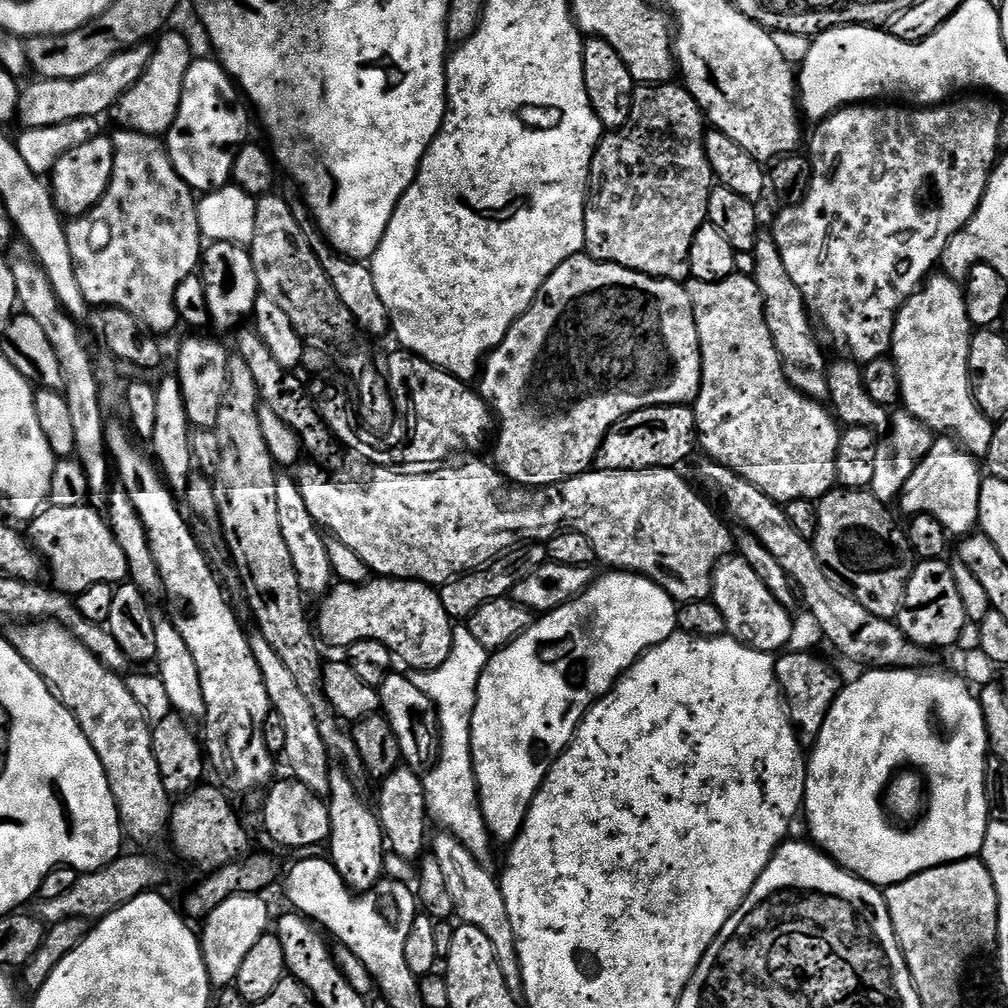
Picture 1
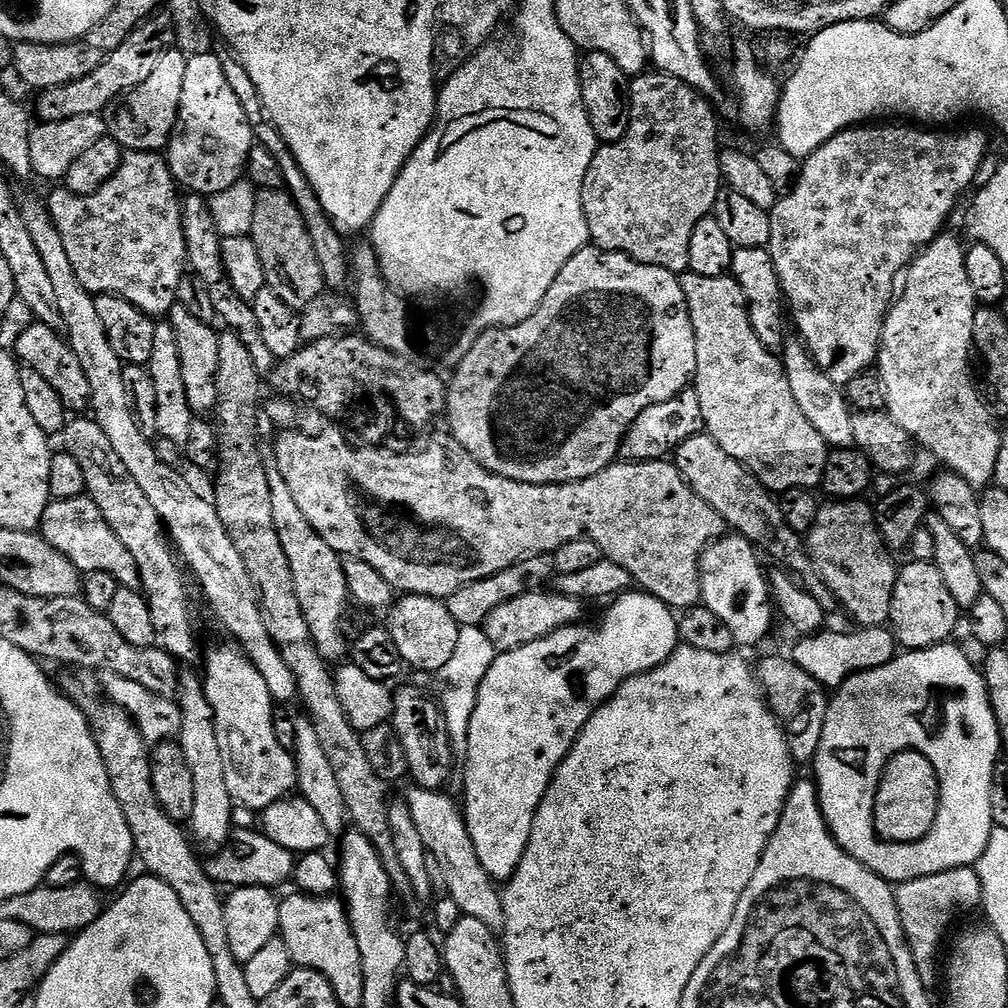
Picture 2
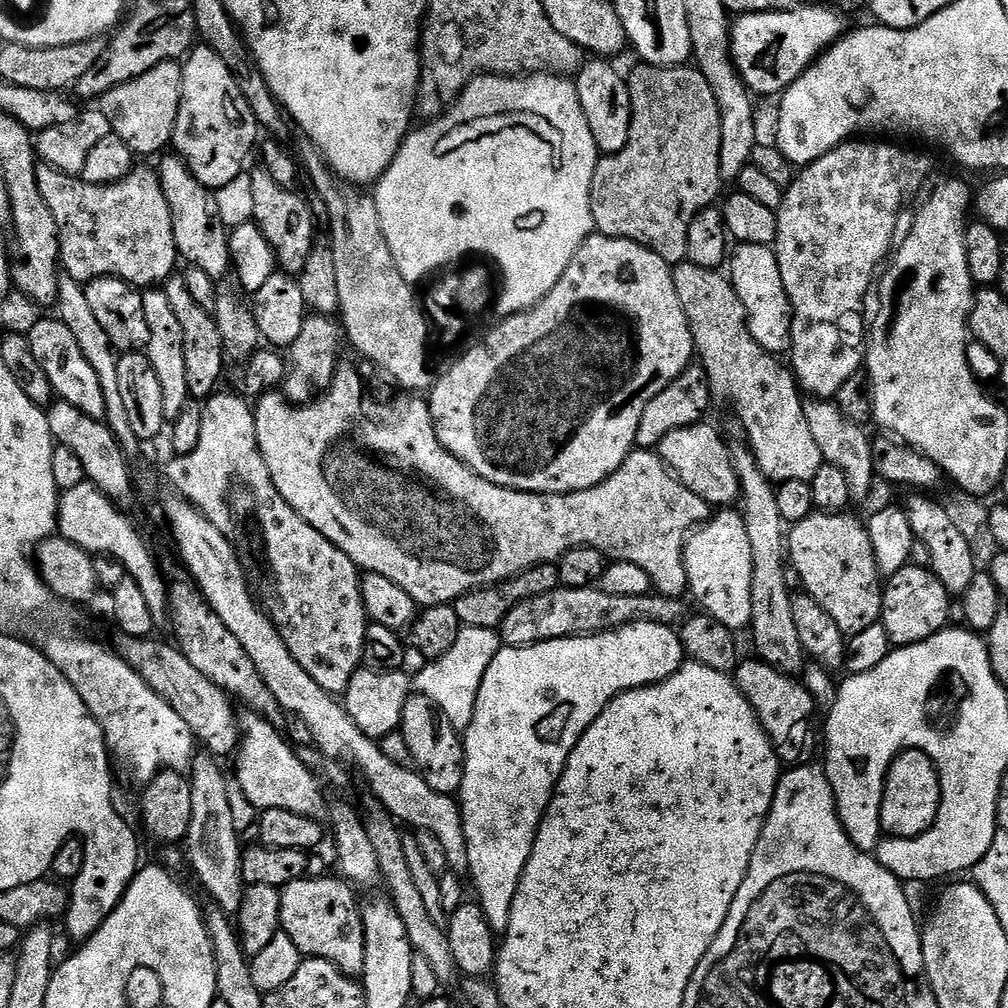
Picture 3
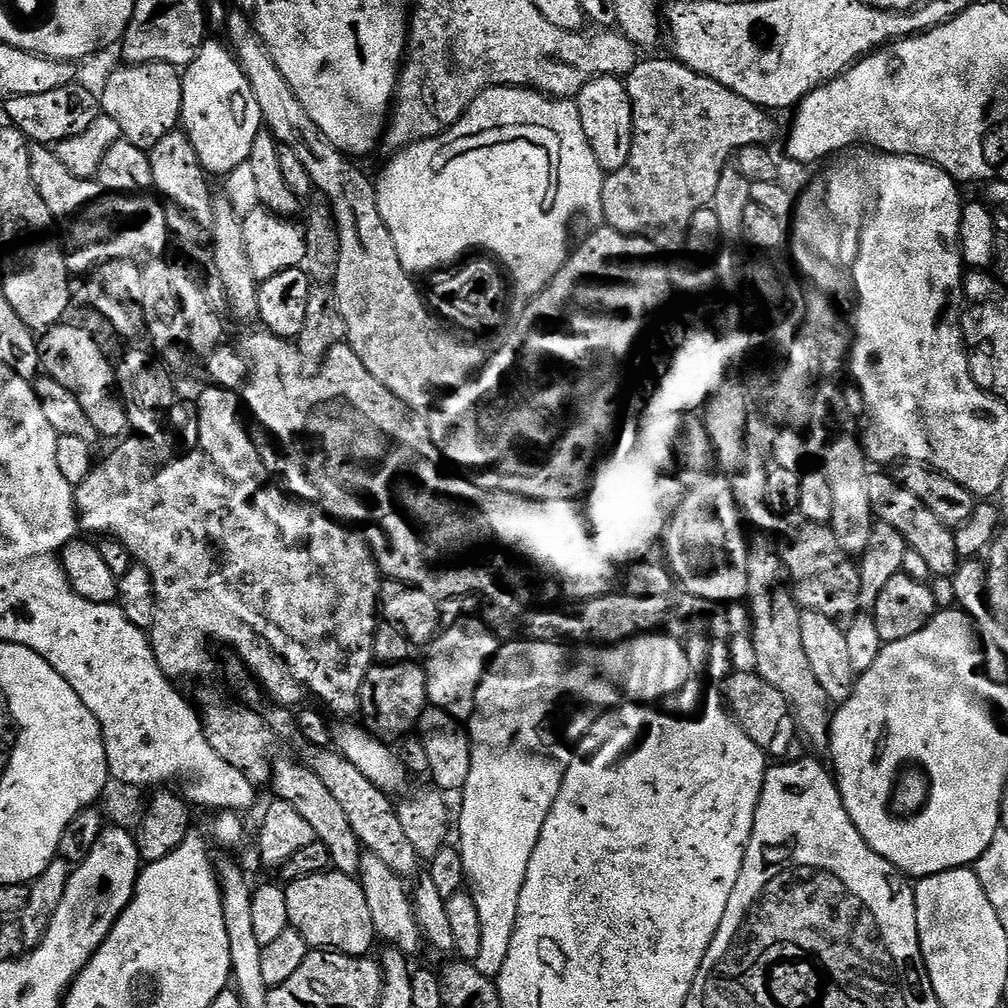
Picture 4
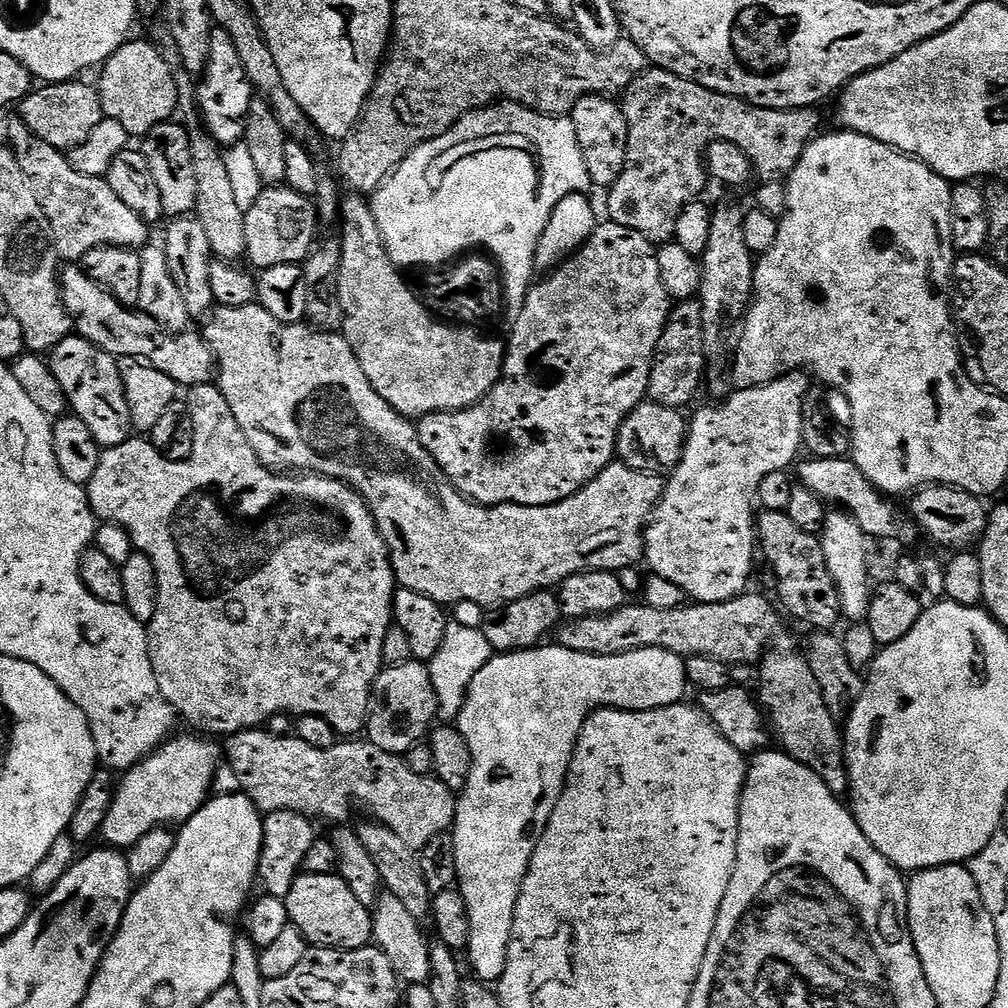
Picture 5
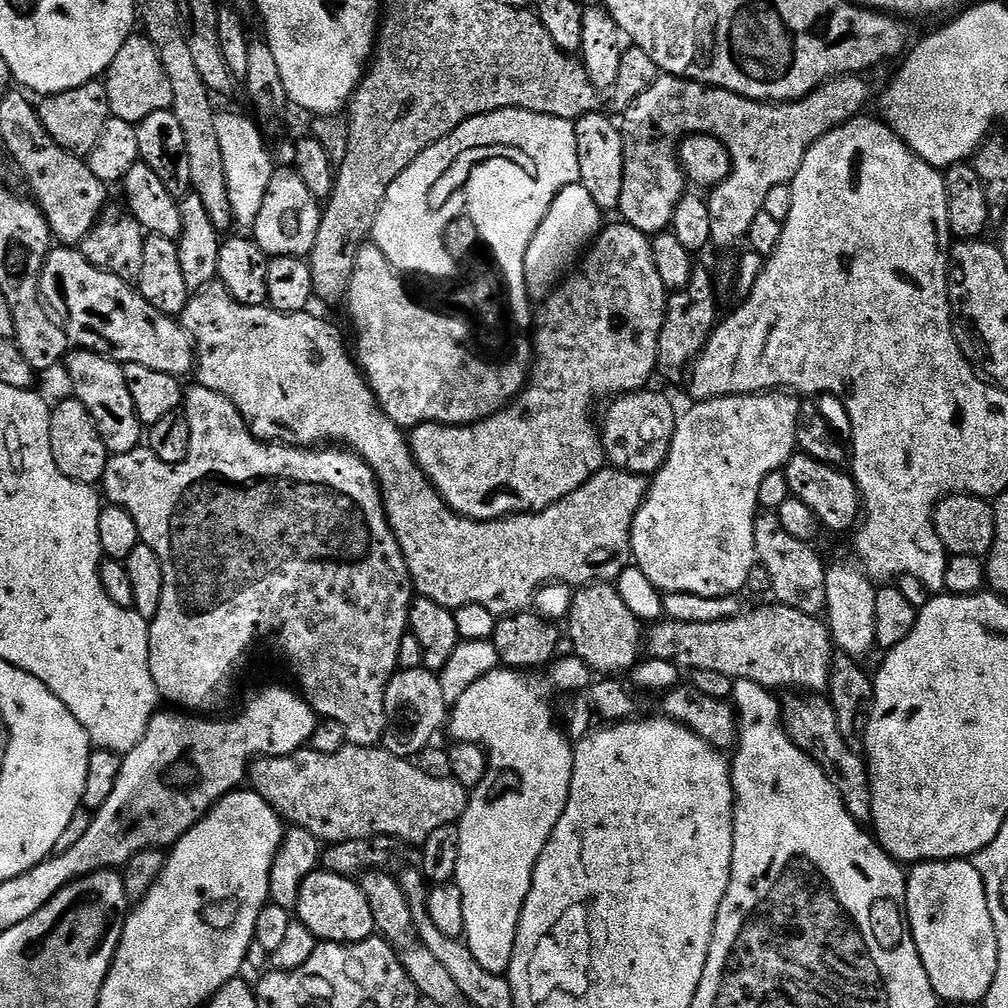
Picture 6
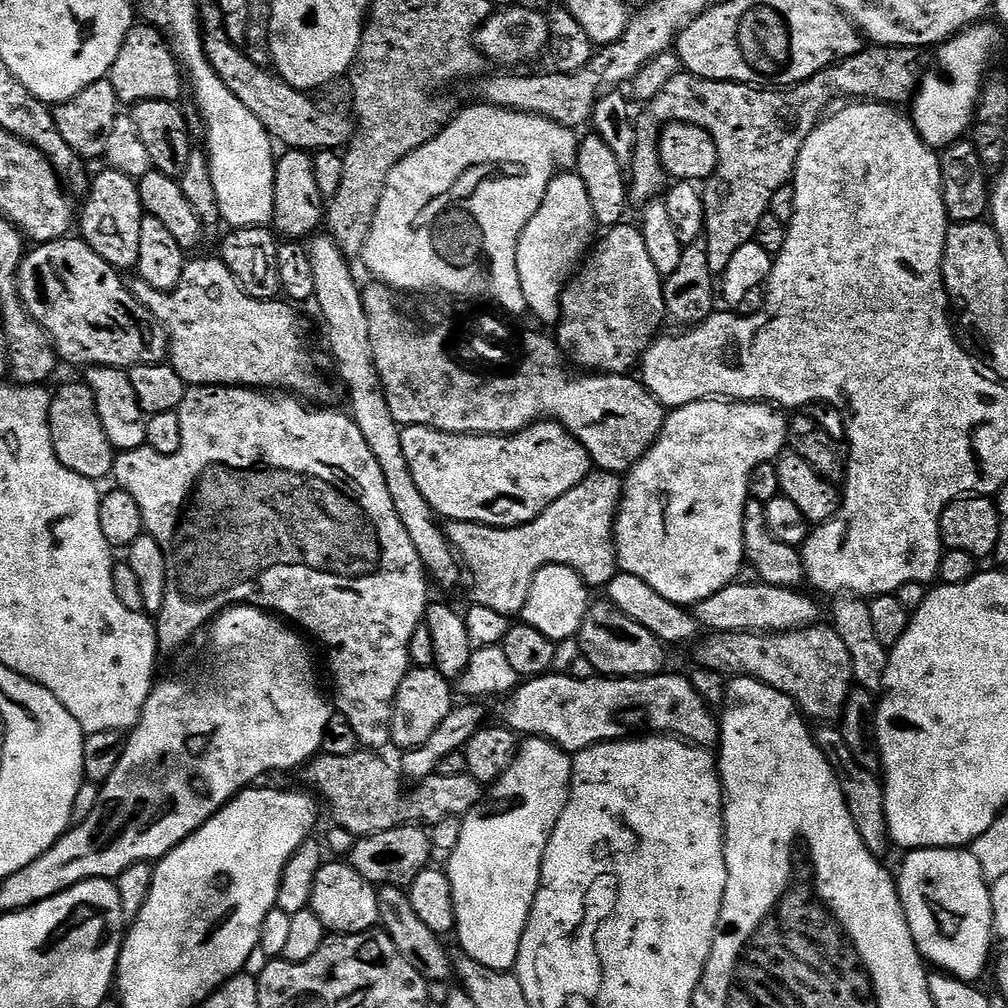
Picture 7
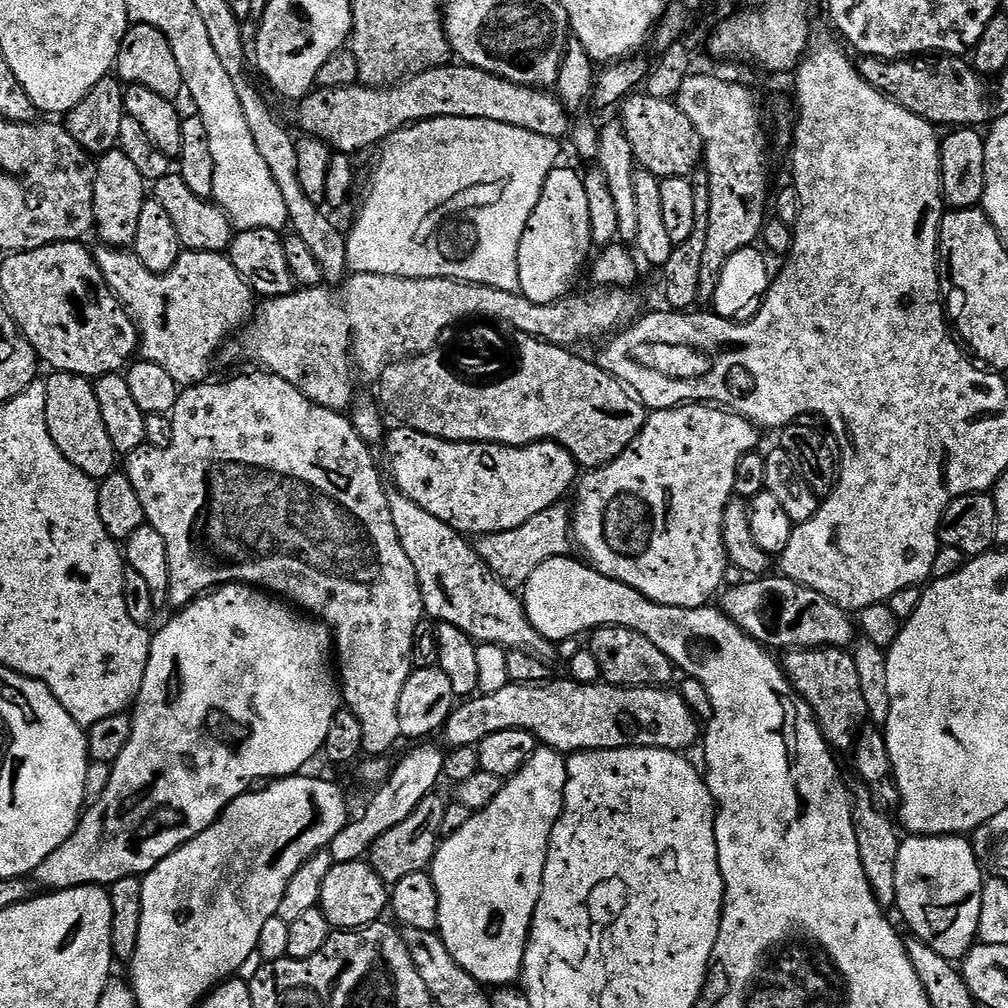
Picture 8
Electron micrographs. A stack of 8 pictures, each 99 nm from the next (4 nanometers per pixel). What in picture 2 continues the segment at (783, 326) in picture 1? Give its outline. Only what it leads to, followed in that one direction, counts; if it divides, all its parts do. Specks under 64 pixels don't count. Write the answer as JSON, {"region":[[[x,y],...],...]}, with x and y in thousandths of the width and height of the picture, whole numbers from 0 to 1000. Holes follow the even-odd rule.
{"region":[[[782,335],[776,346],[776,360],[780,379],[784,379],[784,391],[788,391],[788,399],[792,399],[792,407],[800,411],[800,419],[815,431],[822,445],[844,444],[847,441],[847,406],[841,400],[838,386],[823,376],[814,365],[810,362],[804,347],[793,335]]]}

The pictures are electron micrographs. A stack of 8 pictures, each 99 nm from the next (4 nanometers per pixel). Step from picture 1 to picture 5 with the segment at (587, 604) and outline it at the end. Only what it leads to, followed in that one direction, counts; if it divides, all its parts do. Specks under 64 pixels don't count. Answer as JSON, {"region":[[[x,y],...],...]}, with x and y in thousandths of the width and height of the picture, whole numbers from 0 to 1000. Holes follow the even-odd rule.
{"region":[[[533,641],[530,643],[523,643],[517,647],[501,647],[499,649],[489,650],[486,657],[482,657],[482,661],[478,661],[478,665],[474,665],[474,669],[470,669],[470,677],[466,677],[466,685],[462,688],[462,696],[458,700],[456,710],[451,714],[451,721],[456,723],[458,732],[462,732],[462,740],[466,740],[466,748],[468,749],[468,763],[466,764],[466,772],[464,778],[460,781],[459,786],[455,787],[452,795],[452,815],[447,822],[446,828],[450,831],[450,843],[454,843],[454,867],[452,868],[452,877],[454,878],[454,884],[458,887],[458,891],[462,895],[462,903],[466,907],[466,935],[462,941],[462,949],[468,955],[468,960],[472,963],[471,971],[479,974],[485,978],[491,977],[497,970],[498,966],[502,962],[502,954],[504,953],[504,943],[506,942],[506,935],[508,934],[508,920],[510,919],[510,903],[514,899],[514,887],[516,886],[516,880],[518,875],[522,871],[524,866],[524,860],[526,859],[526,851],[530,847],[530,843],[534,839],[534,835],[538,831],[538,827],[542,823],[542,819],[546,815],[546,808],[550,808],[550,804],[554,800],[554,796],[558,792],[558,784],[560,783],[560,777],[563,771],[563,761],[567,755],[567,749],[571,743],[571,737],[575,731],[575,726],[579,722],[579,718],[583,715],[584,710],[588,706],[595,705],[596,702],[614,702],[616,706],[640,706],[641,704],[649,704],[650,702],[660,702],[661,700],[669,700],[676,697],[680,693],[679,686],[685,683],[685,678],[682,671],[682,661],[680,659],[680,652],[673,649],[665,649],[665,645],[653,645],[652,643],[634,643],[633,645],[625,645],[624,647],[618,647],[617,649],[609,649],[608,651],[590,651],[589,649],[581,649],[580,647],[570,647],[569,645],[562,645],[555,641]]]}

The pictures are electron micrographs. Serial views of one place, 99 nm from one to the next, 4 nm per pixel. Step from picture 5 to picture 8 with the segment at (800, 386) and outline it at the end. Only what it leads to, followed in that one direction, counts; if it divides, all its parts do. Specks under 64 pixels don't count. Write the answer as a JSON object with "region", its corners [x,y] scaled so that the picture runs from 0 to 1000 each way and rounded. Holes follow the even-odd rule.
{"region":[[[684,399],[675,402],[674,405],[653,405],[644,412],[643,418],[637,423],[633,435],[609,454],[601,462],[590,466],[583,466],[574,473],[573,487],[571,492],[571,504],[569,503],[569,536],[576,544],[578,555],[586,563],[595,567],[601,573],[609,573],[637,589],[641,589],[643,595],[648,595],[650,599],[660,599],[661,601],[673,601],[674,603],[696,603],[703,598],[702,595],[710,586],[715,586],[714,578],[718,575],[718,570],[724,567],[722,551],[718,545],[718,535],[716,534],[716,518],[718,517],[718,507],[728,491],[728,466],[732,458],[741,448],[751,447],[755,442],[755,426],[746,421],[732,410],[719,407],[714,403],[707,403],[701,399]]]}

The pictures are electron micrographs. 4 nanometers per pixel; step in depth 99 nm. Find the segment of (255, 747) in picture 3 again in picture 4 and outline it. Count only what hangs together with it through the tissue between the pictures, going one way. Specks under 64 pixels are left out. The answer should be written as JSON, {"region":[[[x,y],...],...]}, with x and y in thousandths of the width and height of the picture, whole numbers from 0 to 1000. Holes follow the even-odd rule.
{"region":[[[275,753],[270,759],[268,782],[274,785],[273,793],[283,794],[292,800],[292,804],[296,804],[296,808],[300,808],[300,812],[304,812],[304,815],[308,815],[313,832],[319,835],[319,839],[323,839],[329,852],[328,860],[332,864],[353,869],[357,863],[359,842],[351,823],[347,823],[347,814],[343,813],[335,795],[327,789],[327,784],[323,784],[319,772],[313,770],[301,757],[290,754]]]}

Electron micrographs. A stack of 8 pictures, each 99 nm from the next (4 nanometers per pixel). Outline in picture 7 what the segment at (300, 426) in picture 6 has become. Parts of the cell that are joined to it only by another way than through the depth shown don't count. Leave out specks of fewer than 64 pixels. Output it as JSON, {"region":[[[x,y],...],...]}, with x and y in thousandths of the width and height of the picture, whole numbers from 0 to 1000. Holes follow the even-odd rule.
{"region":[[[190,258],[183,264],[179,283],[171,290],[153,288],[144,278],[135,276],[129,285],[136,300],[148,306],[153,315],[163,324],[169,342],[169,360],[184,382],[222,381],[226,385],[255,387],[285,387],[298,395],[310,393],[317,385],[317,369],[306,346],[306,329],[294,314],[295,307],[281,297],[257,298],[248,296],[228,272],[221,258]],[[588,466],[569,486],[558,490],[537,512],[512,524],[487,524],[481,520],[445,519],[442,531],[459,563],[468,570],[472,599],[485,602],[493,612],[519,608],[530,569],[543,560],[562,562],[575,570],[584,584],[598,584],[613,570],[611,559],[611,508],[619,491],[616,473]]]}

